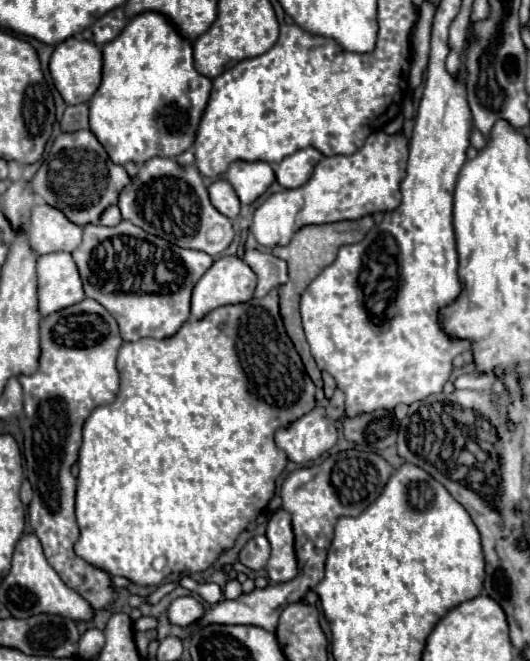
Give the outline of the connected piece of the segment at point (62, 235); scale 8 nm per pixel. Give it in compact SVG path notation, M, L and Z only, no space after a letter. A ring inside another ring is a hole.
M35 205L29 223L29 245L33 253L45 255L55 251L67 251L79 247L83 237L83 229L79 225L71 225L59 209L51 205Z

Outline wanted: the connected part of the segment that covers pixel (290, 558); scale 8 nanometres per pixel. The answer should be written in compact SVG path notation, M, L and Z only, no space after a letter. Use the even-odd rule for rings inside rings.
M279 509L269 517L267 539L271 543L271 557L267 561L269 579L275 583L291 581L297 575L297 557L295 557L295 535L291 525L291 515L285 509Z

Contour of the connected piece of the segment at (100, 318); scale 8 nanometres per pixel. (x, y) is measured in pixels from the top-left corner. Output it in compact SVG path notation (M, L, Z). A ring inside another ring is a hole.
M83 299L77 305L41 319L39 327L39 369L33 375L19 377L25 405L23 457L27 461L27 479L33 485L29 521L33 533L41 541L45 559L57 571L61 581L89 601L93 609L101 609L115 601L115 593L109 575L87 565L73 551L73 545L79 539L79 527L75 521L77 479L71 475L71 467L79 457L85 419L93 409L113 403L119 393L115 357L123 339L109 311L91 299Z

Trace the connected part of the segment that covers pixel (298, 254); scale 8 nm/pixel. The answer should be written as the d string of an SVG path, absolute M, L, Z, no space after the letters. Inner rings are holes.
M365 215L361 219L355 219L355 221L335 221L335 223L323 223L323 225L307 225L303 229L299 229L295 233L295 237L291 239L289 245L285 247L279 247L279 249L273 249L273 255L287 261L287 267L289 267L289 281L287 285L279 287L279 307L281 307L281 317L283 317L283 325L285 325L285 331L289 335L289 339L293 341L297 353L301 355L303 359L303 365L305 365L305 371L307 375L311 377L311 381L315 383L317 391L319 391L319 397L321 397L321 387L323 387L323 381L321 381L321 371L319 367L315 365L309 349L307 349L307 341L303 337L303 327L301 327L301 321L299 321L299 297L303 293L303 289L307 289L307 285L327 267L331 265L331 261L335 261L337 257L337 249L341 245L351 245L351 243L359 243L365 233L373 227L373 217L371 215ZM353 225L359 225L357 231L353 231Z

